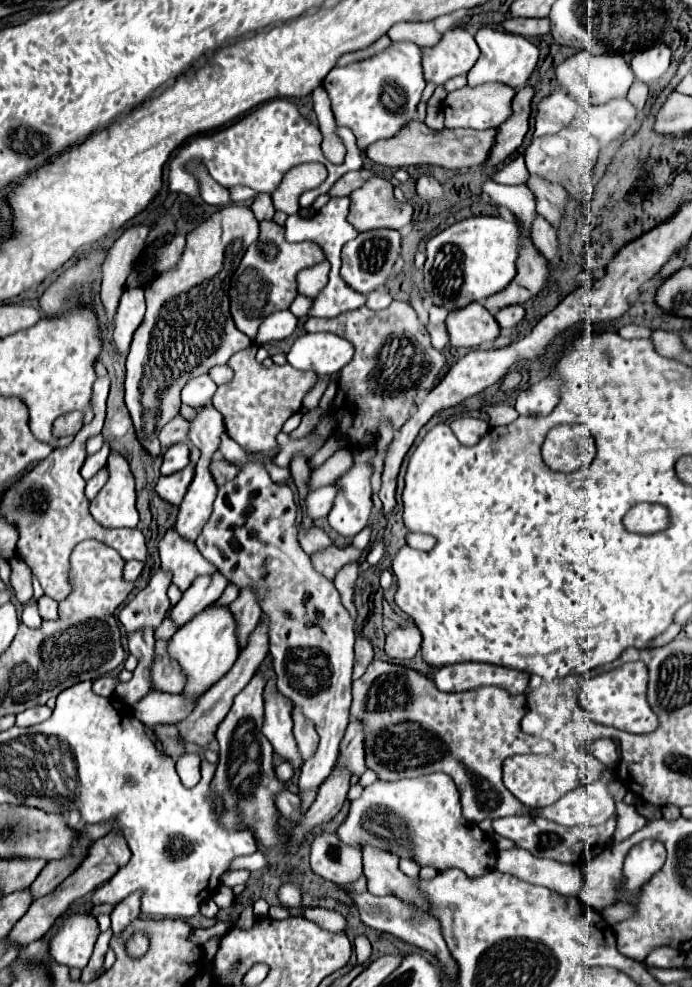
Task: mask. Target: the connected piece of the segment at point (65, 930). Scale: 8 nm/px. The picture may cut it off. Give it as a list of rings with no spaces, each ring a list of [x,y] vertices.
[[[69,913],[49,941],[49,955],[67,967],[83,969],[99,937],[99,923],[91,913]]]

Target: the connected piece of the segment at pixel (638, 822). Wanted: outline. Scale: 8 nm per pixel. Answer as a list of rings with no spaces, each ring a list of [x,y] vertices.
[[[625,801],[617,803],[617,829],[613,833],[615,841],[625,841],[645,825],[647,825],[647,819],[641,813],[637,813],[633,805],[627,805]]]

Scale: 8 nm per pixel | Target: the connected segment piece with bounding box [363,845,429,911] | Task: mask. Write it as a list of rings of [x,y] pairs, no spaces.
[[[363,845],[363,869],[367,877],[367,889],[373,895],[397,895],[403,901],[413,903],[417,909],[429,911],[427,901],[417,893],[415,879],[403,875],[397,863],[399,857],[395,857],[395,853],[373,849],[373,845]]]

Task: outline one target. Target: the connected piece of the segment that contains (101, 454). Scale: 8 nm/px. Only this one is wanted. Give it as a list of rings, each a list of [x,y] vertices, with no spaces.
[[[104,443],[103,449],[97,451],[95,455],[89,455],[83,463],[83,469],[81,469],[81,475],[83,477],[93,477],[101,467],[107,465],[107,457],[109,457],[110,447],[109,444]]]

